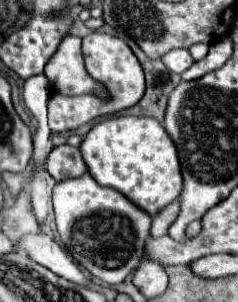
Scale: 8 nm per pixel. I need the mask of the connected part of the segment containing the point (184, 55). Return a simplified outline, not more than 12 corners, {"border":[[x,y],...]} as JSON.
{"border":[[172,49],[162,61],[174,73],[194,63],[188,49]]}

